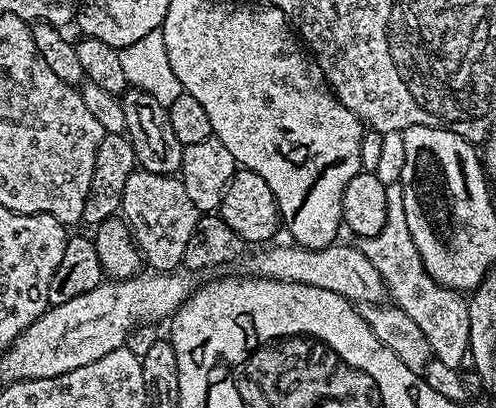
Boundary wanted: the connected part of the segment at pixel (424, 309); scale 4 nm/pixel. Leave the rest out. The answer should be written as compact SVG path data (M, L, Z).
M402 185L387 187L387 195L389 220L385 222L385 228L381 228L378 236L366 243L367 255L371 257L383 279L391 281L389 294L394 305L401 307L421 328L421 332L425 332L425 340L429 340L434 361L449 364L449 368L459 370L463 366L463 357L471 346L472 307L468 299L467 302L463 299L466 297L460 291L450 290L448 286L435 282L423 267L423 261L409 232L407 216L403 211L405 191Z

